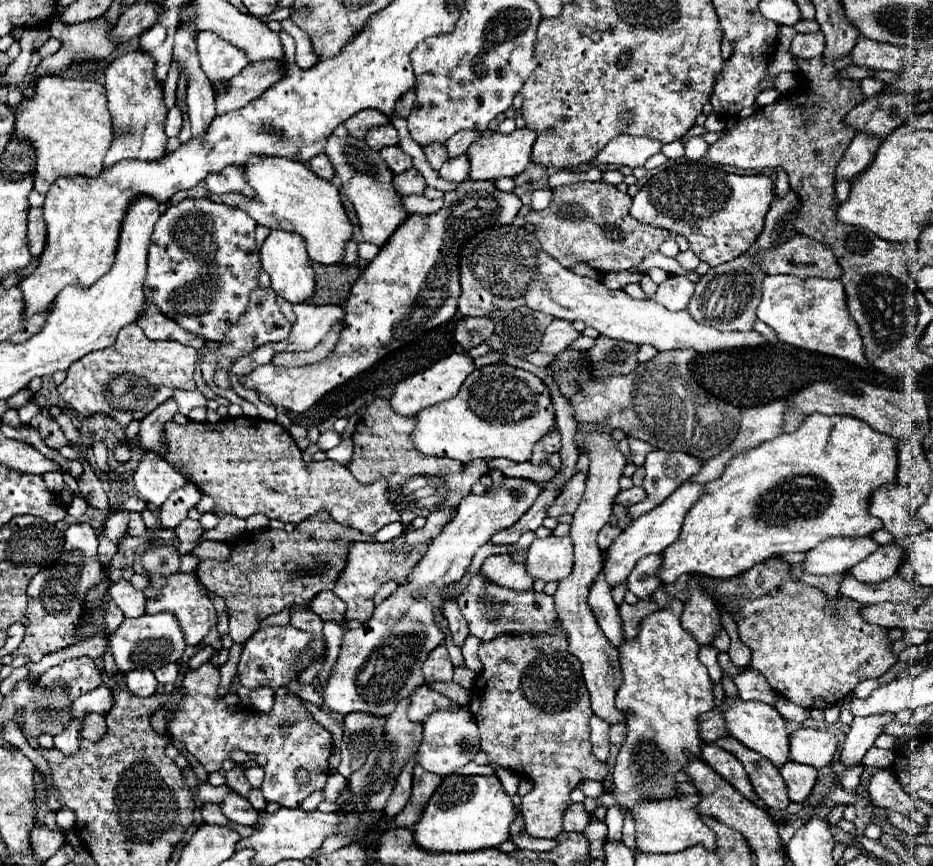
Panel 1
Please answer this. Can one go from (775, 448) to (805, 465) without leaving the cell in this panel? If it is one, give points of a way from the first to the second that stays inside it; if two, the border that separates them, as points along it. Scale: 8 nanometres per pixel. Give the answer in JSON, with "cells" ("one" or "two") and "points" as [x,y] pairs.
{"cells":"one","points":[[792,454]]}

